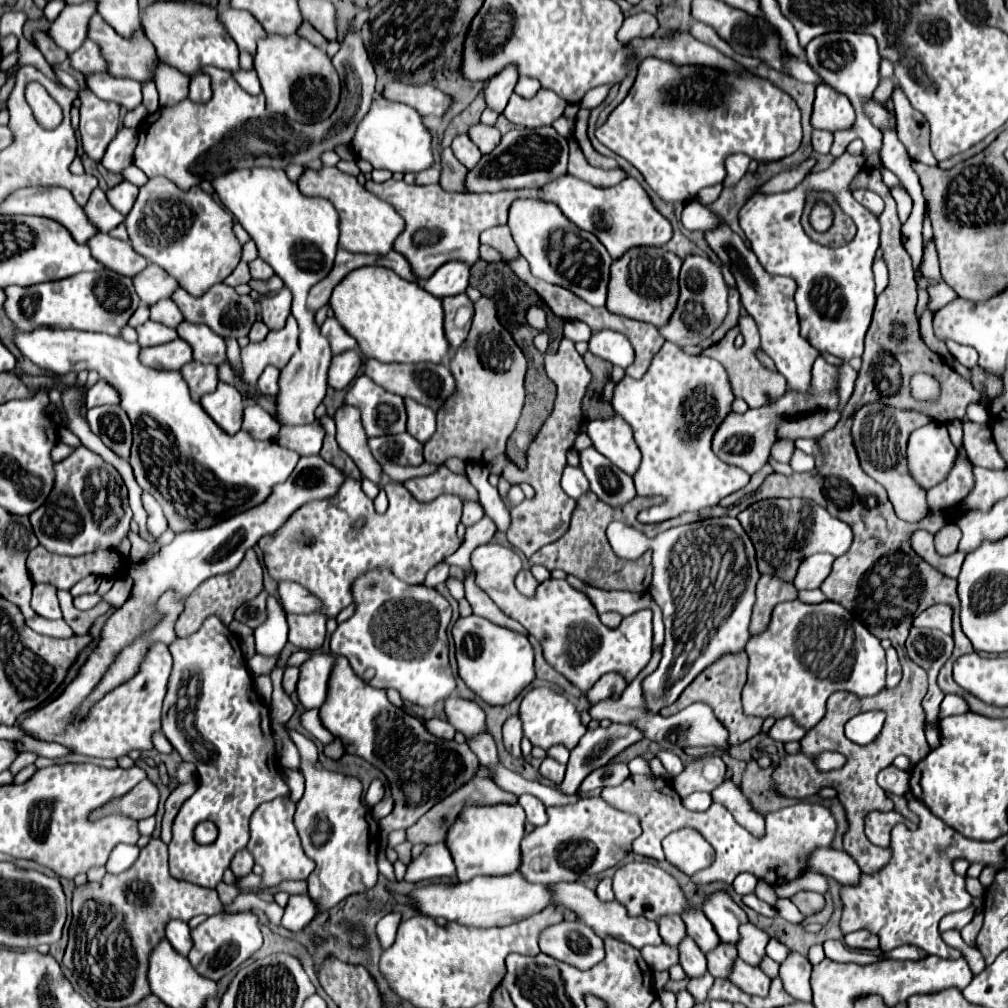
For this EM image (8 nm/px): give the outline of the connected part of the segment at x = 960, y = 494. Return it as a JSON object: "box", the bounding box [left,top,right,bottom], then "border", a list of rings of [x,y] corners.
{"box":[926,455,974,513],"border":[[[958,455],[956,467],[950,471],[948,479],[926,491],[926,501],[928,501],[930,513],[934,513],[934,511],[942,513],[944,509],[958,505],[968,495],[972,485],[974,485],[972,465],[970,465],[970,461],[966,461],[964,457]]]}

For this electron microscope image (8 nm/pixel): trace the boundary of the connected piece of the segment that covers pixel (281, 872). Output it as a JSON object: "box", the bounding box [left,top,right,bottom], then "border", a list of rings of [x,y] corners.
{"box":[248,795,314,889],"border":[[[290,795],[288,797],[276,797],[268,803],[262,803],[250,819],[252,837],[248,843],[248,851],[252,851],[254,861],[264,869],[260,889],[276,887],[282,881],[306,879],[314,869],[314,861],[302,851],[300,837],[298,837],[298,831],[294,827],[294,821],[292,821],[294,809],[296,809],[296,805],[290,799]]]}

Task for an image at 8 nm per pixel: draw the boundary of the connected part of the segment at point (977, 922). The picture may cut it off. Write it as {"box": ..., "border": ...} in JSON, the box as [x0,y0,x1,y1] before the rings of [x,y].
{"box":[960,915,982,945],"border":[[[974,915],[974,919],[960,931],[962,938],[968,945],[974,945],[980,927],[982,927],[982,915]]]}

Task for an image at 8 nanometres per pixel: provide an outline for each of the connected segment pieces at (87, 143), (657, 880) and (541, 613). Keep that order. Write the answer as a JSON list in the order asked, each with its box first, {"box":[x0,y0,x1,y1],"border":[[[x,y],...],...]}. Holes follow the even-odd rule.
[{"box":[78,89,120,163],"border":[[[84,89],[78,93],[82,107],[80,107],[80,137],[84,153],[100,163],[106,147],[114,139],[118,125],[120,125],[120,105],[102,101],[92,91]]]},{"box":[612,861,690,921],"border":[[[646,861],[626,863],[616,869],[612,879],[614,879],[612,889],[614,889],[616,901],[622,903],[630,915],[642,915],[646,919],[658,921],[662,915],[670,915],[670,913],[680,915],[690,905],[680,889],[680,885],[676,883],[676,879],[670,873],[666,873],[664,869],[660,869],[658,865],[652,865]]]},{"box":[472,543,652,693],"border":[[[484,543],[472,553],[472,567],[478,571],[476,585],[502,609],[504,615],[516,619],[522,627],[532,633],[542,645],[544,659],[550,667],[562,673],[572,685],[576,685],[582,693],[586,693],[604,673],[620,673],[628,683],[636,679],[636,675],[648,665],[652,655],[652,611],[644,609],[632,613],[622,619],[618,629],[608,629],[598,619],[594,605],[572,589],[568,581],[546,579],[536,587],[532,597],[524,597],[518,593],[514,580],[518,574],[518,563],[512,562],[512,551],[498,543]],[[480,553],[480,563],[478,563]]]}]

